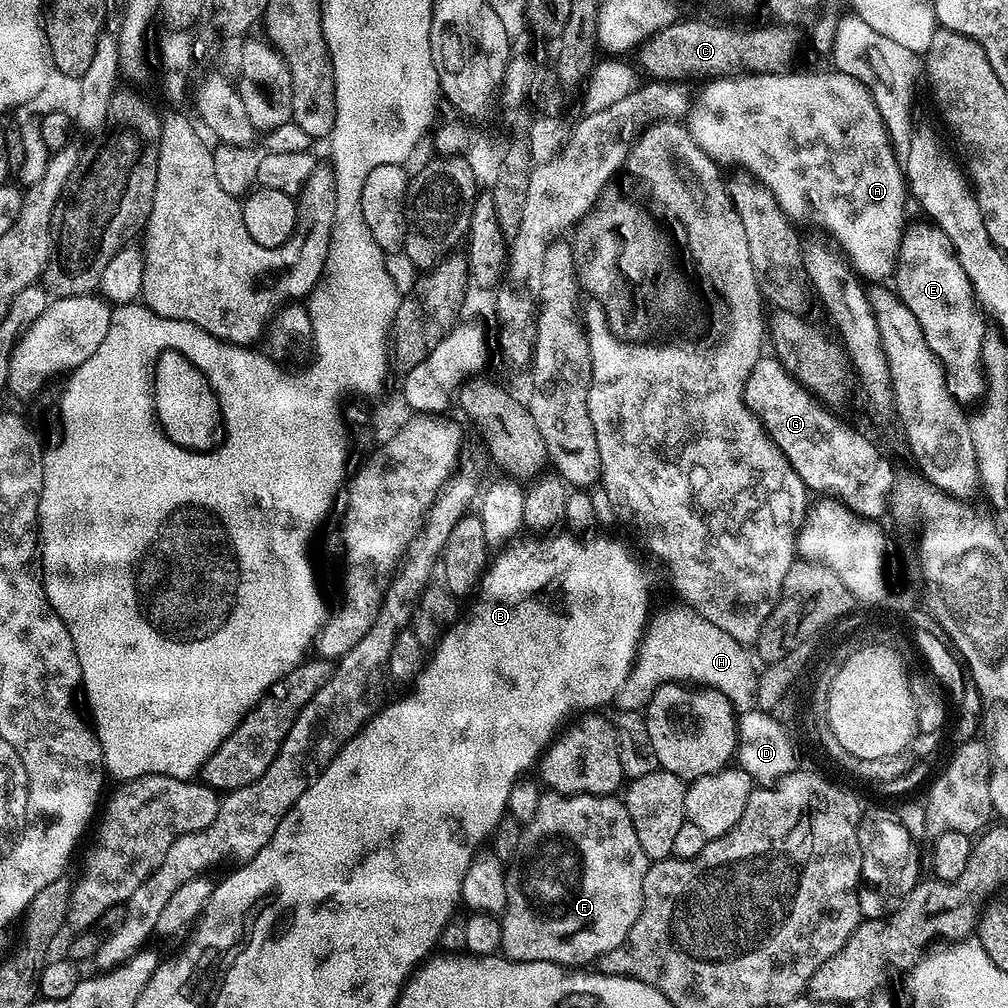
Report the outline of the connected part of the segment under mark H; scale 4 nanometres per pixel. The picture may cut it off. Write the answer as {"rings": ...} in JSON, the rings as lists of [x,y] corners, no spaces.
{"rings":[[[679,606],[680,608],[668,608],[660,613],[658,613],[653,619],[652,617],[649,619],[647,626],[641,636],[641,641],[637,647],[637,651],[635,653],[635,659],[632,666],[632,670],[627,676],[626,682],[623,684],[622,688],[617,692],[615,700],[645,700],[648,704],[649,698],[655,694],[657,689],[659,689],[664,684],[670,683],[683,683],[683,684],[691,684],[694,686],[701,686],[711,691],[717,691],[721,696],[724,696],[729,703],[733,702],[733,700],[752,700],[752,693],[754,692],[754,670],[752,670],[749,666],[747,657],[732,640],[724,630],[718,629],[716,626],[710,628],[710,626],[706,626],[706,621],[701,618],[695,611],[687,606]]]}

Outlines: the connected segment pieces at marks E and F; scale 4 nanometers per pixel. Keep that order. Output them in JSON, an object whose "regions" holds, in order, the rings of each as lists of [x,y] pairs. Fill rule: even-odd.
{"regions":[[[[931,222],[909,223],[900,239],[896,255],[894,291],[902,303],[918,318],[922,334],[942,362],[950,394],[958,402],[972,400],[985,391],[986,381],[980,367],[980,350],[984,344],[985,313],[976,301],[966,270],[956,257],[954,246],[947,234]]],[[[541,795],[540,804],[522,828],[518,850],[504,870],[506,902],[499,917],[500,947],[510,960],[588,966],[628,937],[642,910],[642,882],[649,859],[634,834],[623,799],[610,796]]]]}

